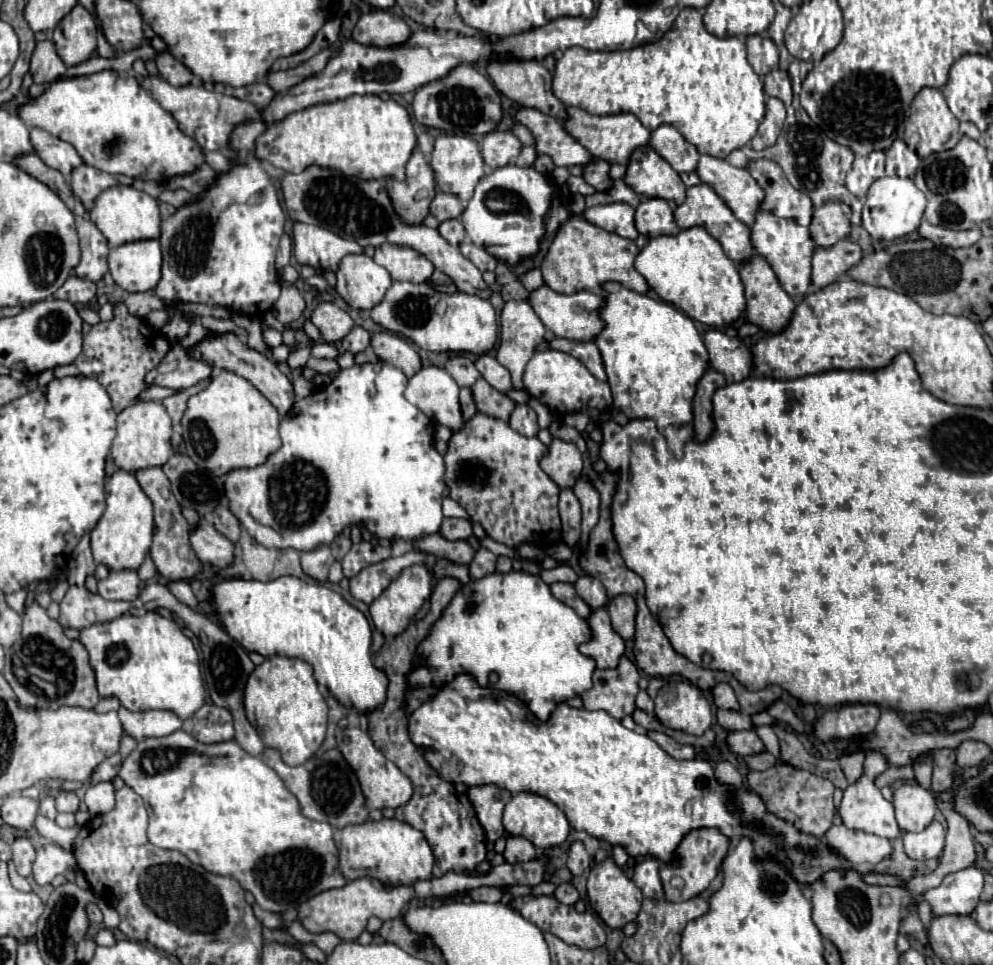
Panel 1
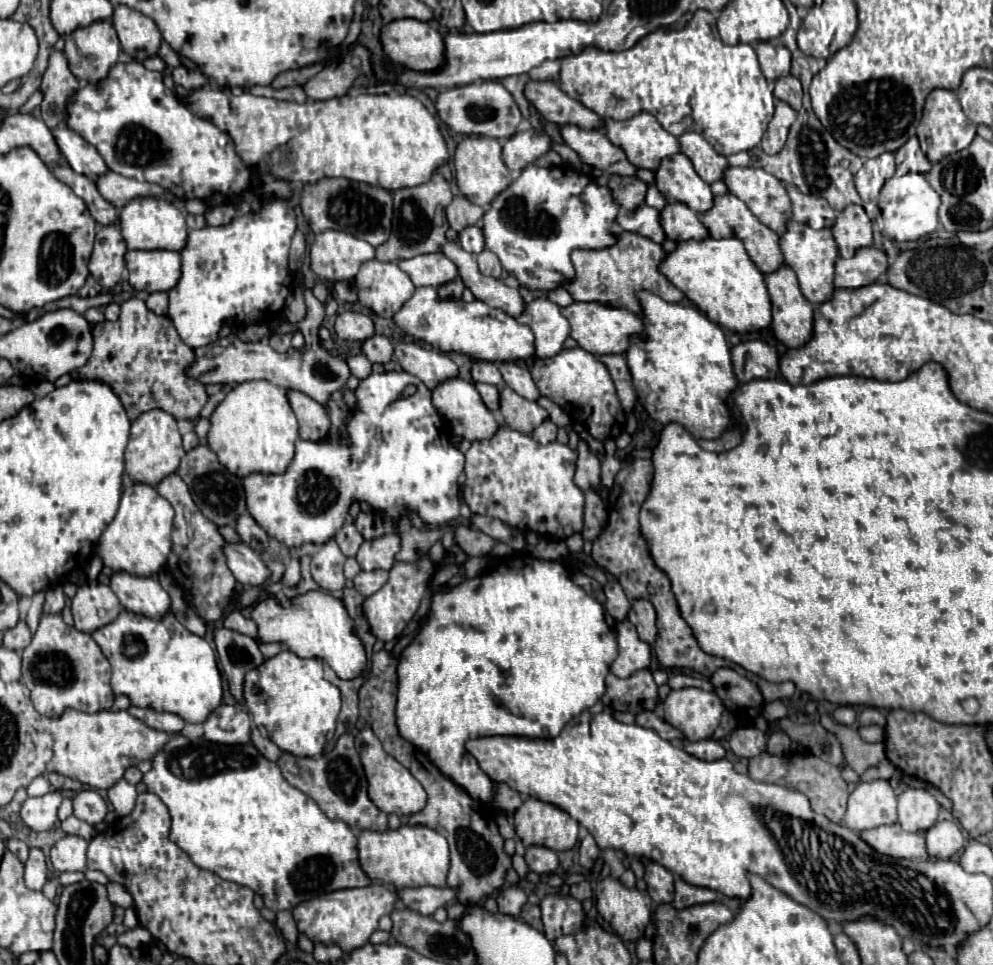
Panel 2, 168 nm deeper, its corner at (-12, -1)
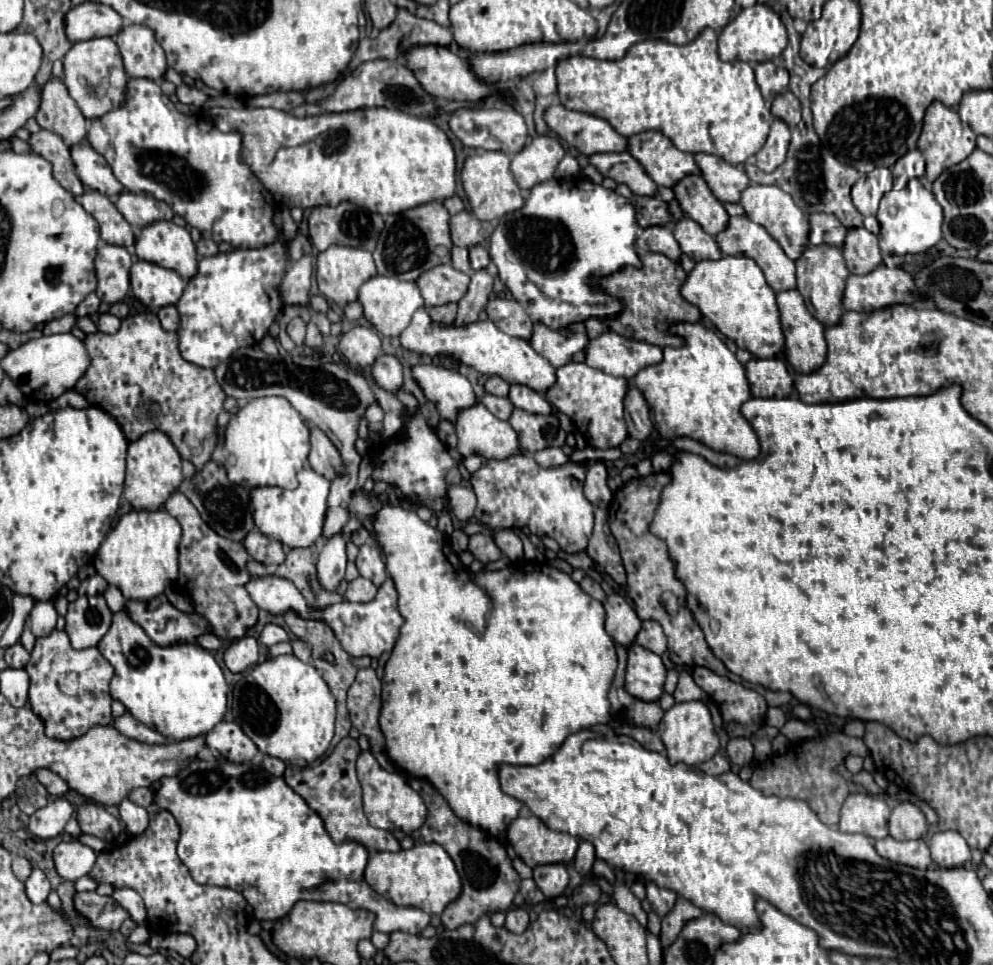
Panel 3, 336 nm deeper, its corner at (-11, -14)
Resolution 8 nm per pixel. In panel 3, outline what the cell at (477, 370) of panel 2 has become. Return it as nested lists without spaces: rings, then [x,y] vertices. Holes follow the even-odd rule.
[[[489,377],[485,381],[485,391],[491,393],[491,395],[497,395],[497,397],[507,397],[509,393],[509,383],[503,381],[501,377]]]

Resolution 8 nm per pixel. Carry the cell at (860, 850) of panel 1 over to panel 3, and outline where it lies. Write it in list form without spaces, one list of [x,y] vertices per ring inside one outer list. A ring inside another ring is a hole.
[[[891,837],[875,841],[875,851],[883,859],[891,859],[893,863],[903,863],[909,867],[929,867],[931,865],[931,855],[929,847],[923,839],[917,841],[897,841]]]

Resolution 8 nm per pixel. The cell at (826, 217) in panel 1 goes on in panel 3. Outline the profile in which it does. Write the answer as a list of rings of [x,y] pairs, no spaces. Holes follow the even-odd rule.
[[[851,227],[845,237],[843,257],[847,261],[849,273],[869,273],[881,263],[881,253],[877,237],[865,227]]]

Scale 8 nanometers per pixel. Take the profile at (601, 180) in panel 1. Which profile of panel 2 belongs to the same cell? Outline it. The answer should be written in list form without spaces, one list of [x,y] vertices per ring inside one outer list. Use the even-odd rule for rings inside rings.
[[[612,176],[608,182],[610,190],[616,194],[616,202],[620,202],[622,208],[626,210],[636,210],[640,204],[644,204],[648,184],[638,180],[636,176],[632,178],[622,178],[622,176]]]

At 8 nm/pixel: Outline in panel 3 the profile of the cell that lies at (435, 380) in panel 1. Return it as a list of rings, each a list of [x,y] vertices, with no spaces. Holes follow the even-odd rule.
[[[477,403],[475,407],[467,407],[467,409],[459,411],[459,415],[455,419],[455,431],[459,437],[457,449],[461,451],[463,457],[479,455],[485,459],[507,459],[509,455],[521,453],[519,443],[517,443],[517,433],[511,429],[511,425],[507,421],[497,419],[481,403]]]

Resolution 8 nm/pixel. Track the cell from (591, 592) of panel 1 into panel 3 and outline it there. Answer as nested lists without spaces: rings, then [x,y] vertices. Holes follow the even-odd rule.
[[[617,593],[609,595],[607,601],[603,603],[603,607],[605,607],[605,613],[607,613],[607,619],[605,619],[607,633],[613,637],[613,641],[627,647],[635,639],[635,635],[641,627],[641,621],[639,621],[637,613]]]

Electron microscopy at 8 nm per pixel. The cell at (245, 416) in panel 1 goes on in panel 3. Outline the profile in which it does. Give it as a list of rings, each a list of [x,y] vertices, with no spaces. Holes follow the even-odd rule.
[[[259,397],[251,399],[241,407],[227,423],[225,441],[223,441],[227,477],[231,483],[253,489],[253,487],[297,487],[297,471],[307,463],[309,455],[309,429],[303,423],[303,417],[291,407],[283,397]]]

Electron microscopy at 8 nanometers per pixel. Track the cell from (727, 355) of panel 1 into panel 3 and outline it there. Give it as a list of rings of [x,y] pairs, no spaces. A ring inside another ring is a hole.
[[[753,357],[745,365],[745,375],[753,397],[789,397],[793,393],[793,377],[781,359]]]

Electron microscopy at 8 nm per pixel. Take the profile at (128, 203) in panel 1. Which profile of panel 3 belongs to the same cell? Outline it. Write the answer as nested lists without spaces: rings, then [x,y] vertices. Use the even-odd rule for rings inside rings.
[[[155,221],[141,227],[135,239],[135,255],[143,261],[157,263],[189,279],[197,271],[197,251],[185,227],[173,221]]]

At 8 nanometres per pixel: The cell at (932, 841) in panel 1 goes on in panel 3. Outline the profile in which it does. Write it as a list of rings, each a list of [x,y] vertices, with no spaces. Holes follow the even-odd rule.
[[[939,831],[929,841],[933,863],[939,867],[961,867],[971,859],[969,845],[955,831]]]

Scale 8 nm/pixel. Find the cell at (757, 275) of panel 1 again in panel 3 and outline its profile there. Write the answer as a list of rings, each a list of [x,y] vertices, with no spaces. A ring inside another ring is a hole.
[[[795,289],[777,293],[777,305],[779,305],[779,313],[781,313],[783,335],[785,335],[787,363],[797,373],[811,373],[811,371],[819,369],[823,365],[823,361],[825,361],[825,355],[827,355],[827,343],[825,343],[825,337],[823,337],[823,325],[807,311],[803,297]]]

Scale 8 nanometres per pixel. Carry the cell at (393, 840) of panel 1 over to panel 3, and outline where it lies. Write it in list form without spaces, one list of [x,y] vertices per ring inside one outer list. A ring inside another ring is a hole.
[[[417,843],[411,849],[401,849],[397,853],[371,853],[365,869],[365,881],[395,905],[413,905],[431,915],[441,915],[447,903],[457,899],[461,893],[459,873],[447,851],[437,843]]]

